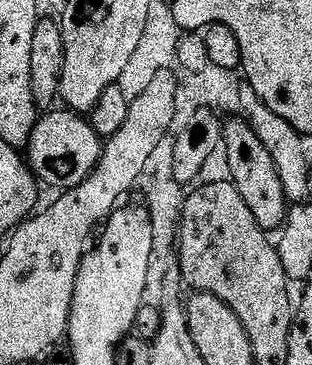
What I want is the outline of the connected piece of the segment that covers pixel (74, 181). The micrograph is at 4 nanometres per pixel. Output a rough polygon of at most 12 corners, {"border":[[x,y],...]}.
{"border":[[86,116],[36,121],[25,157],[44,186],[77,187],[103,157]]}

